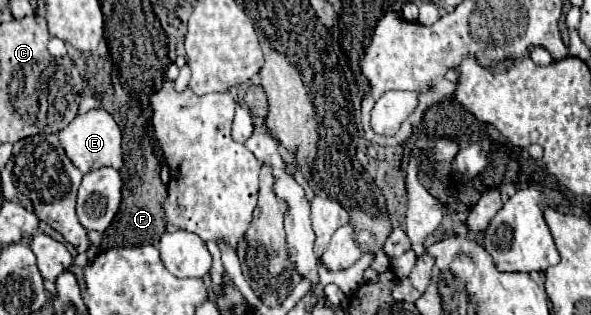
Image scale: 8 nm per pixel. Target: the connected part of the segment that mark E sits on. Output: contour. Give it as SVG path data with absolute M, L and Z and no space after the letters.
M93 109L85 115L77 115L61 133L59 133L61 147L65 149L67 157L73 161L73 165L81 173L89 173L93 169L101 167L113 167L119 169L123 165L123 151L121 151L121 129L115 123L115 119L103 111Z

